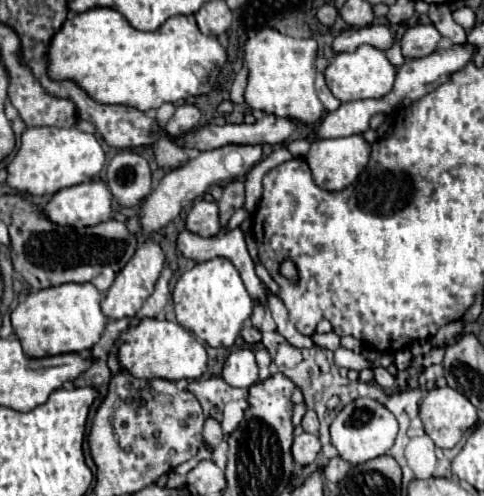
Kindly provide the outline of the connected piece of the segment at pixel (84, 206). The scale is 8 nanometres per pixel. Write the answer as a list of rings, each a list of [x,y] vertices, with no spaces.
[[[83,182],[53,194],[43,206],[43,214],[59,226],[97,226],[113,216],[111,204],[113,196],[105,182]]]

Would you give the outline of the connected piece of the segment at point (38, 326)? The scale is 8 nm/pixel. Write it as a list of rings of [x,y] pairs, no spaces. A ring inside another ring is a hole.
[[[61,284],[31,292],[13,312],[11,324],[27,358],[47,358],[53,354],[69,354],[91,350],[103,328],[105,316],[99,308],[101,296],[93,284]]]

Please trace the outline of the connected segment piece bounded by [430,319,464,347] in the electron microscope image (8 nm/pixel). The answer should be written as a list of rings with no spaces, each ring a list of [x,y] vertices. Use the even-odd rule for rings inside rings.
[[[462,319],[451,322],[441,328],[433,338],[430,338],[430,342],[433,347],[445,347],[462,334],[463,328],[464,322]]]

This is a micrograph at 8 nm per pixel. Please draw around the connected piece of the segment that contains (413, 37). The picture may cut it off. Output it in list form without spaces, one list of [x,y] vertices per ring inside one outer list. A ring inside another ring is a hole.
[[[417,24],[407,28],[401,38],[401,50],[405,58],[425,58],[437,50],[441,34],[433,24]]]

